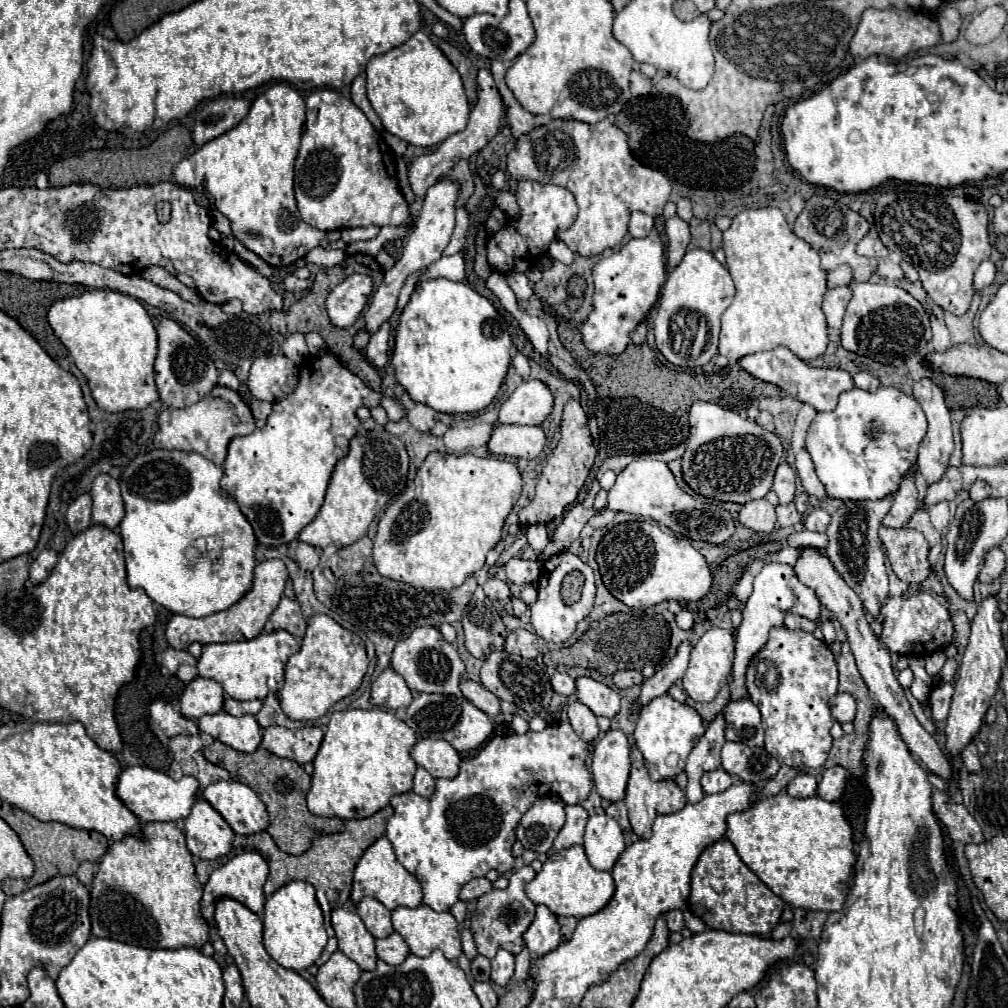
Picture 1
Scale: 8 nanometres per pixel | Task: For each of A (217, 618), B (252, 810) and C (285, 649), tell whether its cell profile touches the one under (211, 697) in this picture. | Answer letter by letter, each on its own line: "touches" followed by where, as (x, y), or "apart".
A: apart
B: apart
C: touches (215, 681)

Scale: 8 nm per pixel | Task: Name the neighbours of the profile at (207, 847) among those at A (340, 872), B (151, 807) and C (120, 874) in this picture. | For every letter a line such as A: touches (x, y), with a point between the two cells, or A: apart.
A: touches (222, 855)
B: touches (191, 807)
C: touches (187, 847)

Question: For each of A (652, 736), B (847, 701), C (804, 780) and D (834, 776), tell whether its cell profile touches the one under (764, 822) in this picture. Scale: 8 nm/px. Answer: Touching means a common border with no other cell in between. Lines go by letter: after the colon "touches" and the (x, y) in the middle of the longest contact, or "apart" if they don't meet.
A: apart
B: apart
C: touches (798, 797)
D: touches (826, 799)

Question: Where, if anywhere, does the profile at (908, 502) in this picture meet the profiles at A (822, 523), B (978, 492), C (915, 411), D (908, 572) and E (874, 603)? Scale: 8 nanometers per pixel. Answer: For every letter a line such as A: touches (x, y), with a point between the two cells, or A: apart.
A: apart
B: apart
C: touches (899, 484)
D: touches (893, 527)
E: touches (889, 509)

